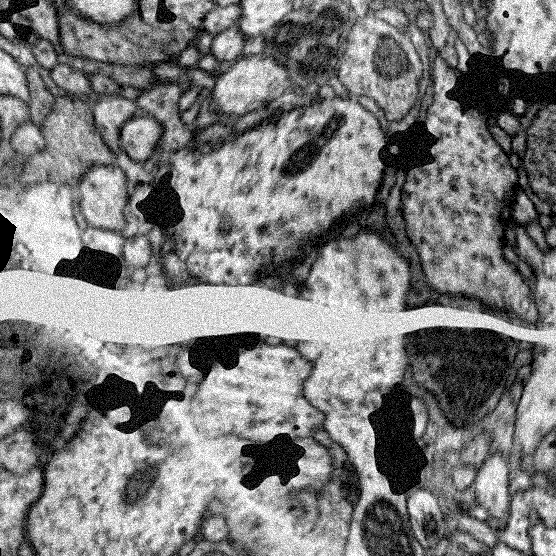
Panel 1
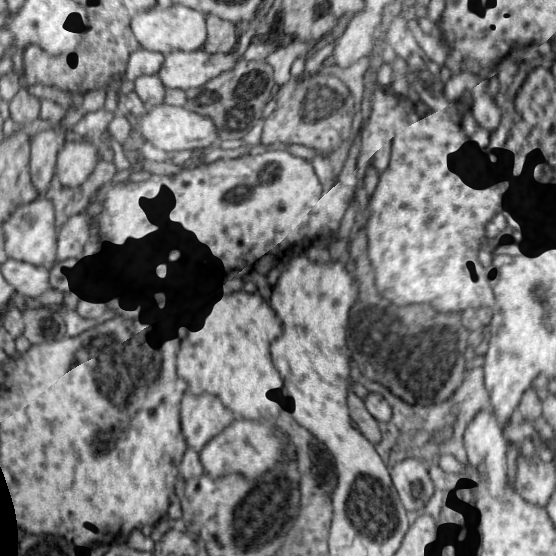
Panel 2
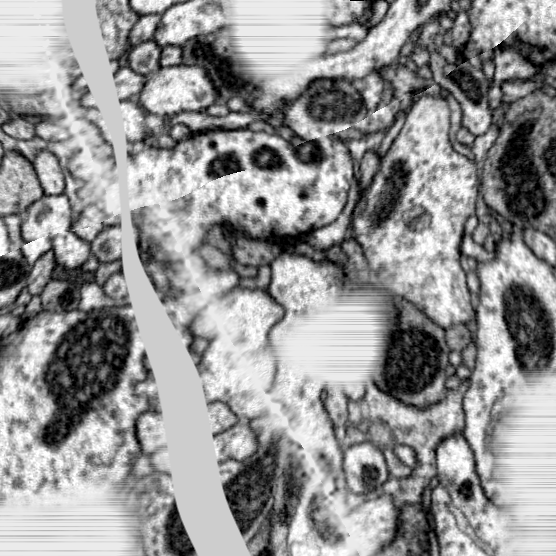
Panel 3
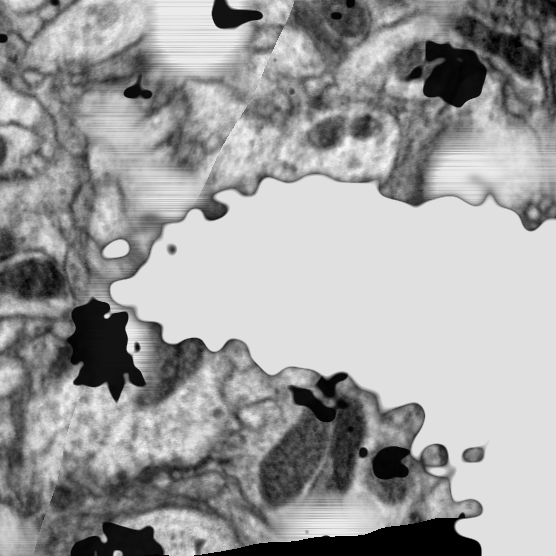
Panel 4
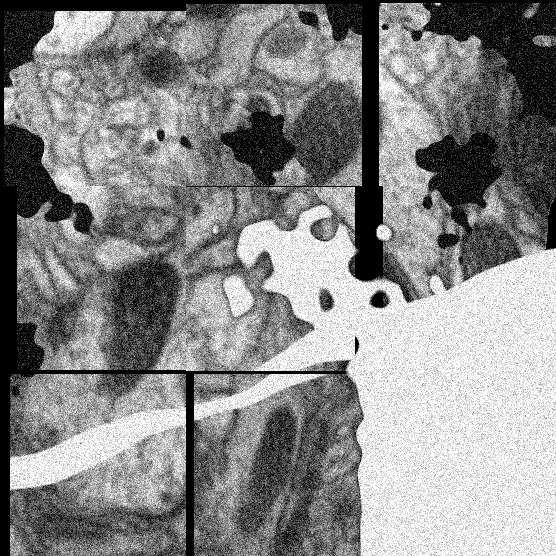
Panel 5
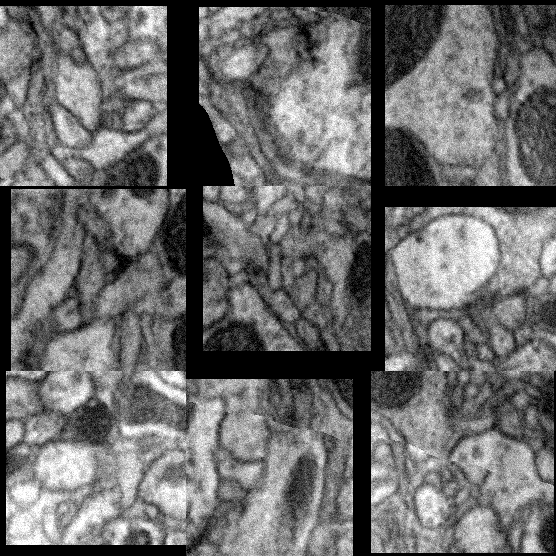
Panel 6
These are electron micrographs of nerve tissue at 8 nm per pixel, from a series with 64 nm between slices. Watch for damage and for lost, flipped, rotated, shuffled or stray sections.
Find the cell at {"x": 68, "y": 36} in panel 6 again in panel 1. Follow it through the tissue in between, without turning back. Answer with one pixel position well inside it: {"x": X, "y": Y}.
{"x": 112, "y": 111}

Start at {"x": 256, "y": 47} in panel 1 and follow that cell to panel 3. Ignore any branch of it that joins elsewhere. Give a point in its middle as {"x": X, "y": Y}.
{"x": 170, "y": 56}

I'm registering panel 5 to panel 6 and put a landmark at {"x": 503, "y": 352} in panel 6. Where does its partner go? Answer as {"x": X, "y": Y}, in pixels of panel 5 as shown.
{"x": 114, "y": 99}

